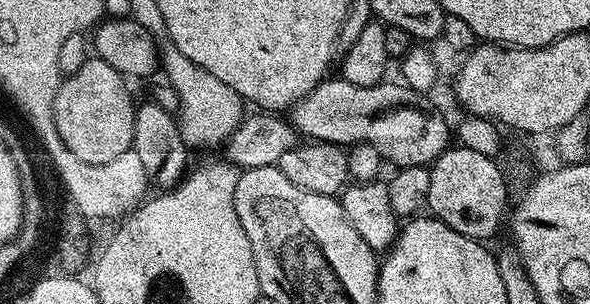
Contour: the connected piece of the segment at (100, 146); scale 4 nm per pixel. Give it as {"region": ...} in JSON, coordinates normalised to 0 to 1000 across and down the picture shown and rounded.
{"region":[[[149,188],[131,237],[112,247],[102,266],[100,299],[90,329],[90,395],[110,487],[131,513],[131,526],[151,539],[178,539],[198,526],[205,500],[225,484],[225,408],[232,336],[215,299],[217,260],[185,224],[178,197]]]}

